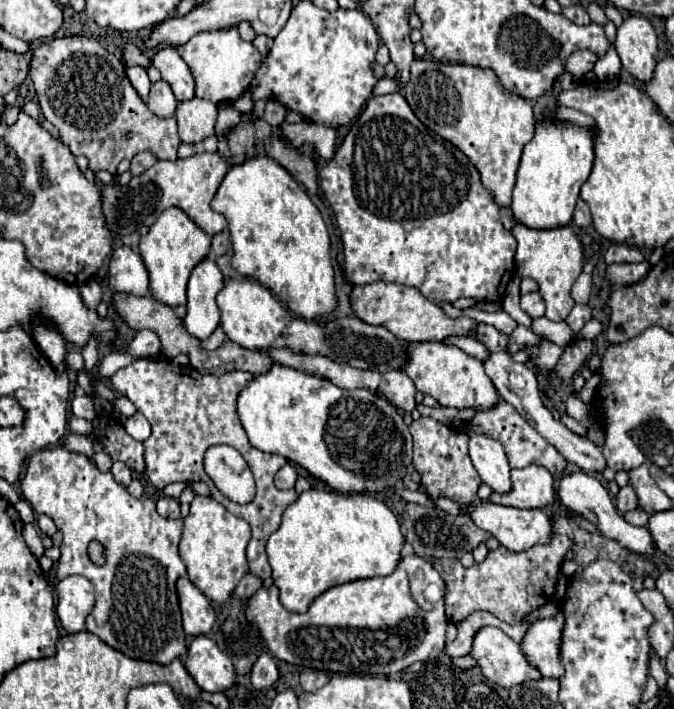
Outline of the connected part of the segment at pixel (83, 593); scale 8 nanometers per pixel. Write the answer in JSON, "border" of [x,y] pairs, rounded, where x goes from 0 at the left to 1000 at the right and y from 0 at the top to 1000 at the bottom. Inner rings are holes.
{"border":[[[104,811],[83,825],[86,853],[83,865],[101,893],[125,890],[125,876],[139,853],[139,831],[128,814]]]}

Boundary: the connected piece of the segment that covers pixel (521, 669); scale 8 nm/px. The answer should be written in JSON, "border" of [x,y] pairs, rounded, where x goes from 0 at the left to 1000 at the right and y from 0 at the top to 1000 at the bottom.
{"border":[[[739,884],[709,887],[697,927],[706,929],[706,941],[724,961],[751,972],[783,958],[801,958],[801,949],[783,938],[780,927],[772,921],[769,907],[751,898]]]}

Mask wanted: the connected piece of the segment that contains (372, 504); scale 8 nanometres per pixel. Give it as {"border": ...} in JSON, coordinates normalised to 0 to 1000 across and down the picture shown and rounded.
{"border":[[[457,690],[442,701],[439,709],[433,709],[421,721],[415,746],[404,752],[395,766],[395,780],[404,800],[407,822],[415,831],[418,853],[433,865],[451,865],[472,839],[499,825],[549,814],[573,814],[585,808],[591,791],[596,788],[593,777],[599,772],[599,763],[602,760],[593,749],[593,738],[570,707],[546,695],[499,695]]]}

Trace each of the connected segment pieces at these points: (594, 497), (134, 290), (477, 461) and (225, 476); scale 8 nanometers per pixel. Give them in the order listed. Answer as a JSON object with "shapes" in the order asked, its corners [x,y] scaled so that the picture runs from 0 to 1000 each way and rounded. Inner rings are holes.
{"shapes":[[[[849,667],[849,670],[840,670],[828,678],[828,701],[831,707],[849,718],[849,721],[858,721],[864,729],[875,732],[893,755],[917,763],[923,772],[941,777],[941,780],[967,780],[967,757],[964,757],[964,749],[958,743],[941,743],[935,738],[926,735],[926,729],[920,724],[914,724],[908,707],[905,707],[905,695],[902,690],[893,687],[893,681],[878,673],[878,670],[869,670],[869,667]]],[[[172,348],[160,374],[160,402],[172,413],[220,416],[220,382],[208,362],[193,348]]],[[[691,597],[688,608],[694,614],[697,647],[715,678],[739,695],[757,693],[757,659],[745,625],[721,611],[703,608],[700,597]]],[[[315,628],[303,642],[303,661],[318,684],[344,707],[369,709],[380,697],[377,671],[362,645],[341,628]]]]}

